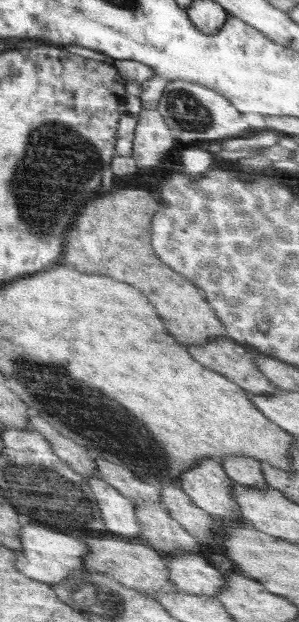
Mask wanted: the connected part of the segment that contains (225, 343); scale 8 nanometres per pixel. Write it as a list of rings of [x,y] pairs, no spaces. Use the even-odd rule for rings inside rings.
[[[228,337],[211,338],[205,346],[189,348],[193,360],[205,368],[218,372],[245,389],[250,394],[275,394],[275,386],[255,365],[253,352],[245,345],[237,344]]]

